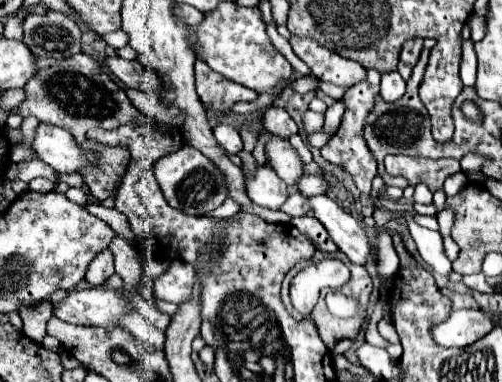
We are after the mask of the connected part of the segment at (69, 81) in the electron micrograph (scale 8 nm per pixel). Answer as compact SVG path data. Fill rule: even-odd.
M77 53L63 61L53 59L35 59L35 75L25 85L25 101L17 107L19 115L33 115L43 123L63 127L73 133L79 145L95 149L101 153L101 169L85 171L83 177L91 187L91 195L97 199L107 199L117 185L117 167L111 167L111 147L87 139L87 131L93 127L115 129L129 119L137 119L139 113L129 101L127 93L107 75L107 71L89 55ZM97 187L97 189L93 189Z

